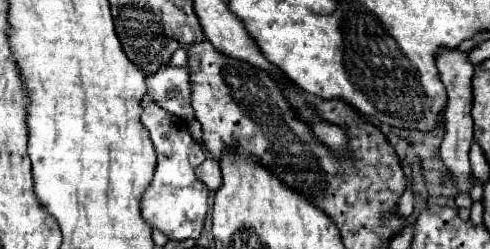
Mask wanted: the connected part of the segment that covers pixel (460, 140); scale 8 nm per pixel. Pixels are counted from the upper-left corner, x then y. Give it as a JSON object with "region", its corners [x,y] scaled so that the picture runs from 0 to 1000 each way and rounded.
{"region":[[[898,205],[890,229],[898,317],[914,365],[914,422],[906,438],[906,510],[910,510],[910,550],[898,590],[898,631],[906,663],[918,679],[922,719],[935,743],[939,775],[955,775],[963,751],[963,679],[955,647],[955,598],[963,574],[963,301],[967,301],[967,261],[959,253],[955,221],[943,205]]]}

